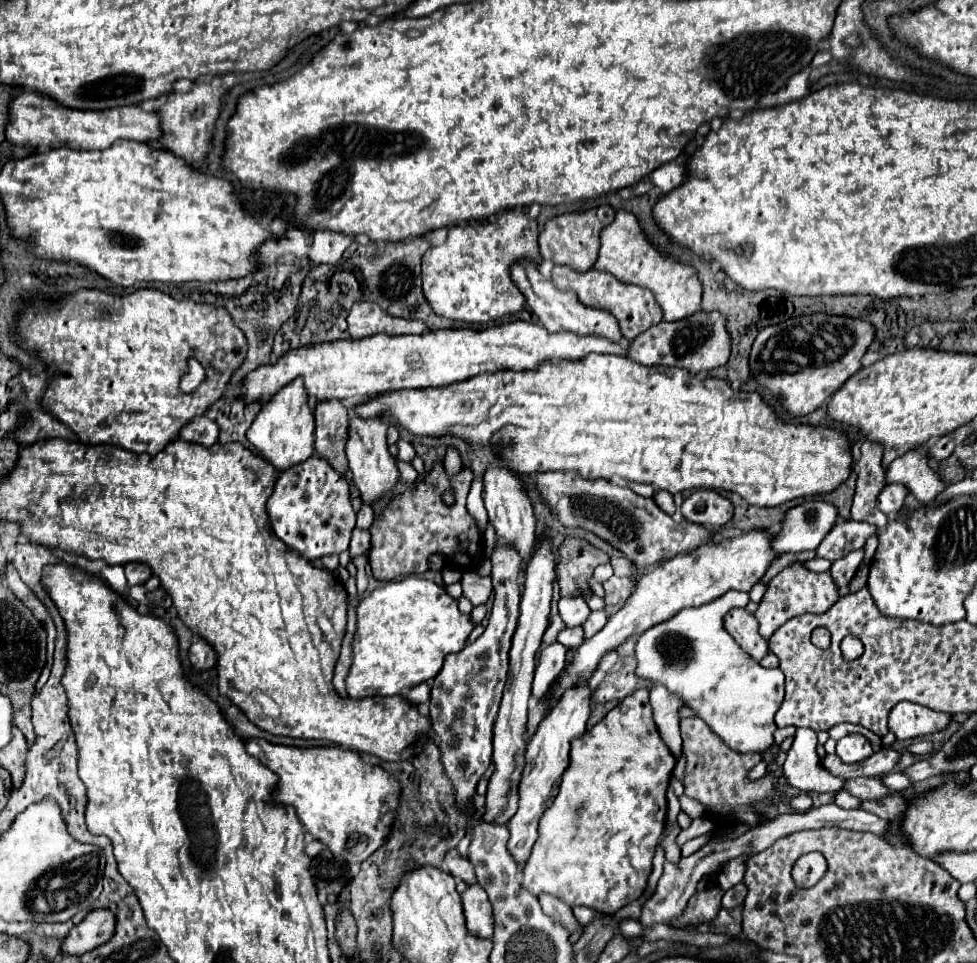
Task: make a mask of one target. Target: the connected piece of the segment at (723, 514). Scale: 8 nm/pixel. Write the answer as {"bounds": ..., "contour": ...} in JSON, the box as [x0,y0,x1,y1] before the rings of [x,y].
{"bounds":[681,490,733,528],"contour":[[[695,490],[681,506],[685,520],[707,528],[721,528],[733,518],[733,504],[715,490]]]}

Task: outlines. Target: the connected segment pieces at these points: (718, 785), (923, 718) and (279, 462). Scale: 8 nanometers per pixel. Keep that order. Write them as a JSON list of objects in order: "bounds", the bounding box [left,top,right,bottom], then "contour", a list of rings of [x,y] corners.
[{"bounds":[681,718,781,826],"contour":[[[683,718],[681,720],[681,736],[687,754],[687,774],[685,774],[685,794],[709,806],[711,818],[725,826],[733,826],[739,822],[749,822],[751,826],[759,824],[759,816],[753,810],[759,804],[779,802],[781,796],[773,790],[775,778],[763,776],[761,780],[749,782],[747,772],[759,764],[761,756],[757,752],[735,752],[723,744],[723,740],[699,718]]]},{"bounds":[889,702,949,740],"contour":[[[899,702],[889,714],[889,730],[897,736],[897,740],[909,740],[923,734],[939,732],[949,724],[947,714],[931,712],[913,702]]]},{"bounds":[247,378,313,472],"contour":[[[295,378],[291,384],[283,386],[269,402],[263,404],[255,416],[251,428],[247,430],[247,440],[259,450],[259,454],[269,460],[279,472],[307,460],[313,454],[313,412],[309,408],[309,398],[303,386],[303,378]]]}]

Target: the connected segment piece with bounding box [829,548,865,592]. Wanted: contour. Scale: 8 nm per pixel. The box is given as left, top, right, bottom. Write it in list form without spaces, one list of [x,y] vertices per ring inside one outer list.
[[[861,548],[861,550],[849,552],[847,556],[835,560],[835,562],[831,564],[831,570],[829,570],[829,572],[831,572],[831,576],[833,576],[833,580],[835,580],[835,584],[839,586],[841,592],[847,590],[847,586],[849,586],[853,574],[855,574],[857,568],[861,566],[861,562],[863,562],[863,554],[865,554],[865,552],[863,552],[863,548]]]

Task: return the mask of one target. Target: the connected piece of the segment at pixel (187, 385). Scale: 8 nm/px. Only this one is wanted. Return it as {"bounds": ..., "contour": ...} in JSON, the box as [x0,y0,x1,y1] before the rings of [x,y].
{"bounds":[181,360,205,392],"contour":[[[189,360],[189,372],[187,372],[187,376],[181,380],[181,390],[183,390],[183,392],[191,392],[191,390],[195,390],[203,380],[205,380],[203,366],[201,366],[197,360]]]}

